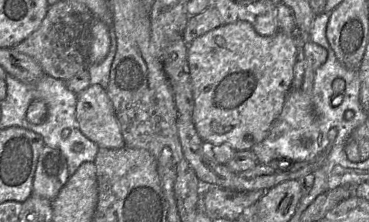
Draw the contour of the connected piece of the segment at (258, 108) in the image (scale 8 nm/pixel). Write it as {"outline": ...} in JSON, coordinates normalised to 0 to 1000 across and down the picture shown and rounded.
{"outline":[[[645,95],[626,108],[599,108],[588,126],[531,171],[507,207],[507,288],[515,342],[526,486],[520,545],[547,635],[583,653],[615,649],[637,680],[680,671],[691,649],[705,644],[729,599],[740,554],[756,527],[770,477],[775,428],[789,405],[797,347],[797,293],[802,279],[802,167],[762,140],[737,162],[702,158],[683,113],[667,95]]]}

